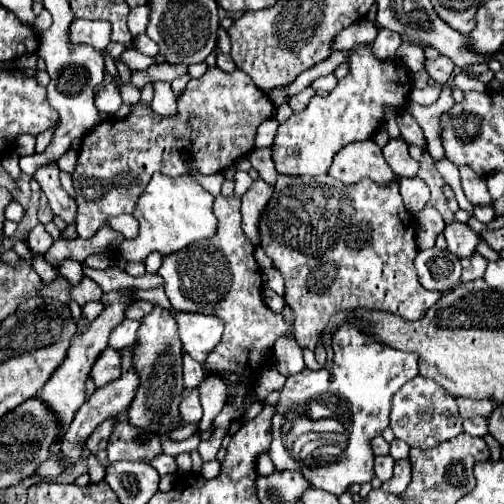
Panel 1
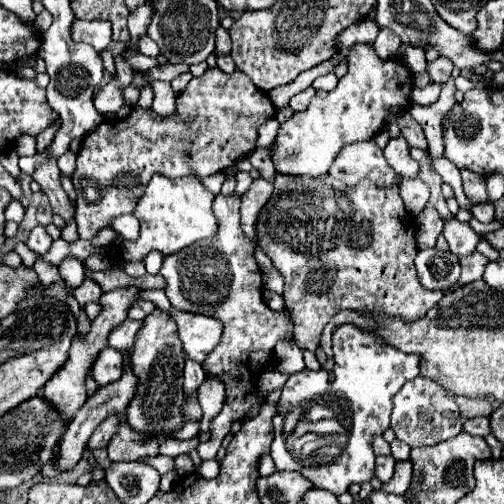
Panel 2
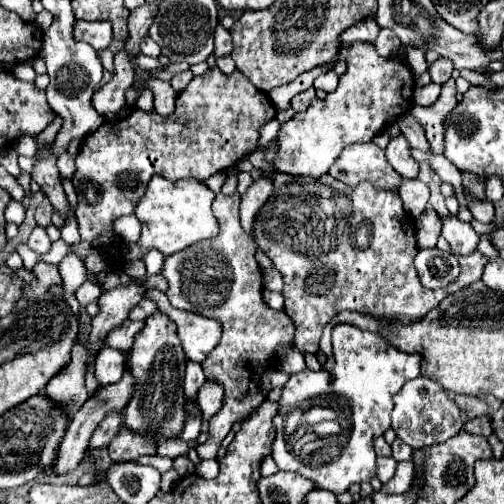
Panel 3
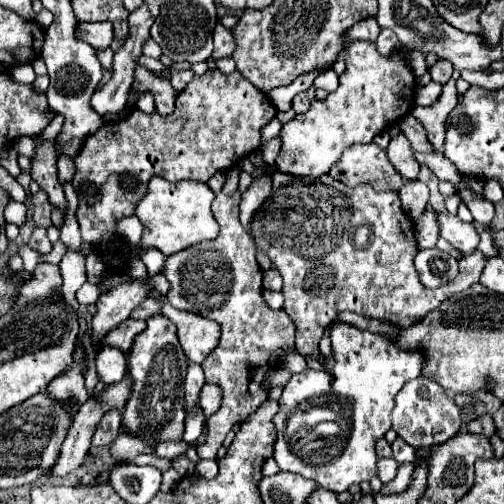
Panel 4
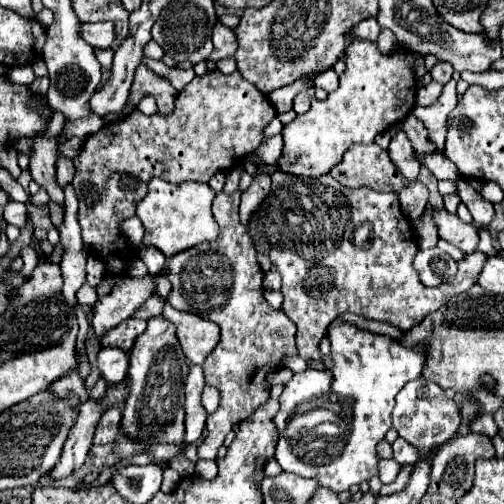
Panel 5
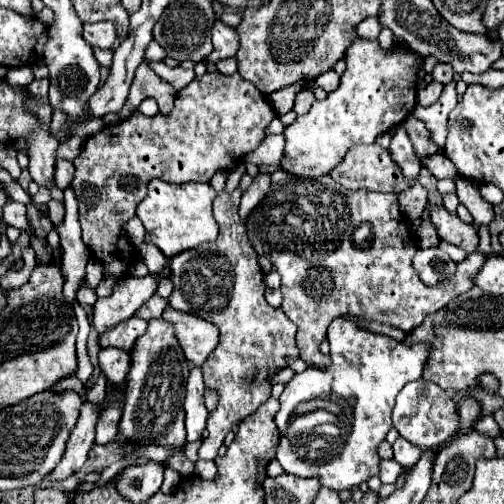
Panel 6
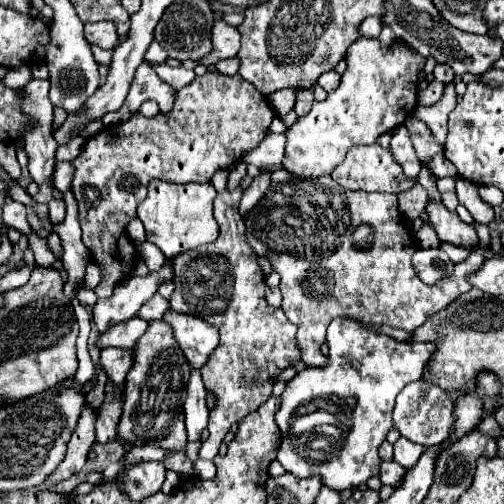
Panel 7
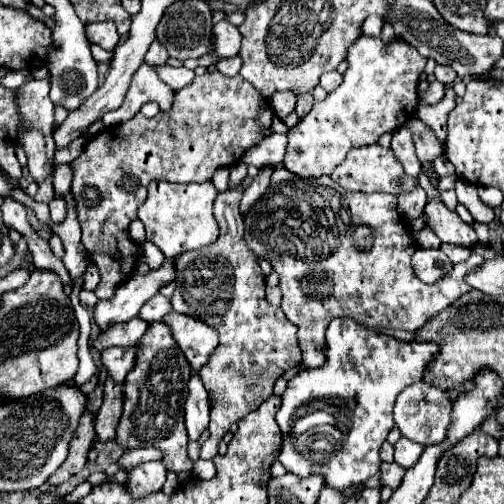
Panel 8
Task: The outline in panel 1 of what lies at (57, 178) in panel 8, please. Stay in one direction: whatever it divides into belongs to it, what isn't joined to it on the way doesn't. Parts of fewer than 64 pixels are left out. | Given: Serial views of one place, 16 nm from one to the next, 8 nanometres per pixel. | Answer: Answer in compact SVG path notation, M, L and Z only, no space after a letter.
M68 148L68 152L58 160L58 168L64 172L74 172L76 158L78 158L78 152L74 148Z

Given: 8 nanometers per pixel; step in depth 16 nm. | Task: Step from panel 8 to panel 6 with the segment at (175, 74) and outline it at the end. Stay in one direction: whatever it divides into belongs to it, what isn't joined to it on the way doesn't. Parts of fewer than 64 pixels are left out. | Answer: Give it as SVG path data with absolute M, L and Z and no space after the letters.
M144 58L144 62L146 62L156 74L160 74L164 80L168 80L176 90L182 90L182 88L196 76L194 70L170 68L170 66L166 66L164 62L152 62L152 60L146 60L146 58Z

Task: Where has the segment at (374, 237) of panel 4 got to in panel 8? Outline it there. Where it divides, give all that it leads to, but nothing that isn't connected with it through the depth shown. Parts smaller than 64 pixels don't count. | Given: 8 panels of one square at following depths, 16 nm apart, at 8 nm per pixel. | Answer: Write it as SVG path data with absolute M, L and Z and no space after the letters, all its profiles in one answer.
M286 168L272 172L272 182L268 192L260 198L260 204L254 204L244 216L246 226L246 244L258 258L266 258L272 268L280 274L282 290L282 310L286 318L298 326L298 344L302 350L302 362L308 368L322 366L322 344L328 324L338 318L352 318L358 324L378 330L378 328L396 328L414 332L436 312L448 308L452 300L458 300L460 294L468 292L470 286L464 280L472 268L478 268L484 258L476 252L468 260L456 264L452 272L441 278L436 284L424 284L416 278L410 258L414 254L414 238L406 226L406 220L400 218L396 210L394 194L366 194L366 192L346 192L330 176L322 178L302 178L292 176Z

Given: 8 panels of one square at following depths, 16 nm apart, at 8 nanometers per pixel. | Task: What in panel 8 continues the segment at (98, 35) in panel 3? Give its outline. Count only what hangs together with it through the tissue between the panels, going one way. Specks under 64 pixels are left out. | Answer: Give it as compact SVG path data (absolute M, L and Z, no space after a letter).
M96 22L86 24L86 38L92 44L98 44L104 50L114 50L120 42L120 36L116 32L116 26L112 22Z

